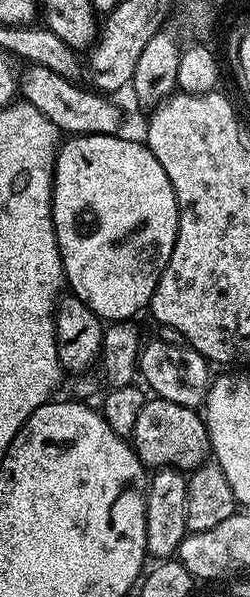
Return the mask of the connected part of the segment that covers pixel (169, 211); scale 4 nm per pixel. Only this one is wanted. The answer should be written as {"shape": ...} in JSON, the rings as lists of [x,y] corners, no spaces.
{"shape":[[[76,134],[67,137],[59,145],[58,153],[54,155],[54,199],[52,200],[52,220],[56,228],[56,244],[60,248],[62,267],[66,273],[66,286],[77,298],[84,300],[92,312],[96,312],[99,318],[110,322],[121,322],[133,319],[133,314],[145,311],[149,307],[152,296],[156,292],[156,284],[172,256],[172,248],[176,244],[176,232],[178,231],[178,205],[176,196],[172,192],[172,184],[160,168],[160,160],[152,156],[149,146],[141,141],[133,142],[130,138],[122,138],[118,134]]]}

